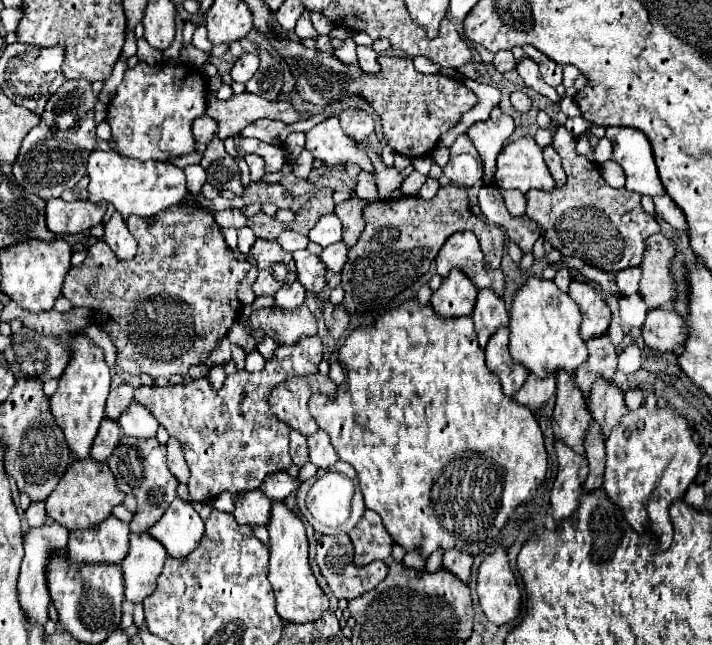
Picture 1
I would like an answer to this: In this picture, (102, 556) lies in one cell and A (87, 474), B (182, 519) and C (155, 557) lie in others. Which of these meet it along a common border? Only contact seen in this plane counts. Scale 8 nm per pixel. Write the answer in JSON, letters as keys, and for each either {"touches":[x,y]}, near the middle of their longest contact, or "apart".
{"A":{"touches":[91,527]},"B":"apart","C":{"touches":[127,549]}}

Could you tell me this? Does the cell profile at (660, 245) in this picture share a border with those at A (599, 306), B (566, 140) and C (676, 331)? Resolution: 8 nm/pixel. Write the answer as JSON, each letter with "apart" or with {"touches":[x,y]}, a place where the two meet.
{"A":"apart","B":{"touches":[644,247]},"C":{"touches":[660,306]}}

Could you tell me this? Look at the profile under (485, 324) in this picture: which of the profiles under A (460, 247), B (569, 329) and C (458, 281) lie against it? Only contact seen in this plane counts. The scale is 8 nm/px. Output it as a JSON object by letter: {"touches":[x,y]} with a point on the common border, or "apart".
{"A":{"touches":[491,290]},"B":{"touches":[509,319]},"C":{"touches":[474,303]}}

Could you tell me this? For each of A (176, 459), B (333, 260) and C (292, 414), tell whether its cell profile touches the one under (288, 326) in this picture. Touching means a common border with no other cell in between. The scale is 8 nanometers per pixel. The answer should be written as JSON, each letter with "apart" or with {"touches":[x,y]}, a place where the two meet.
{"A":"apart","B":"apart","C":"apart"}

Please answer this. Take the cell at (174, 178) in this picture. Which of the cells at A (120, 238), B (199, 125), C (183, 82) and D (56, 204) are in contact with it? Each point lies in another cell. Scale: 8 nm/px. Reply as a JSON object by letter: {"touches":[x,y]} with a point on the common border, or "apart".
{"A":{"touches":[120,214]},"B":"apart","C":{"touches":[139,159]},"D":{"touches":[97,201]}}

